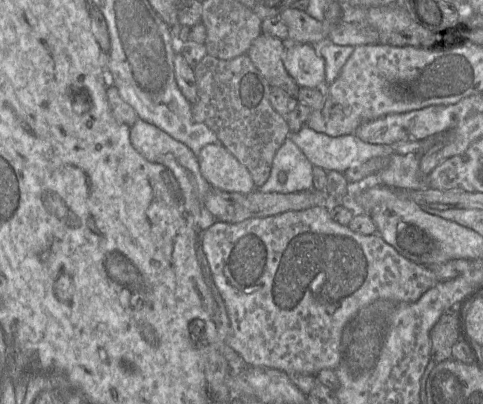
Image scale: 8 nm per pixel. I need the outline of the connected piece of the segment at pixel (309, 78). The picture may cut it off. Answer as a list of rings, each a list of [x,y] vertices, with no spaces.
[[[289,43],[283,64],[299,87],[319,88],[325,84],[325,61],[311,44]]]

